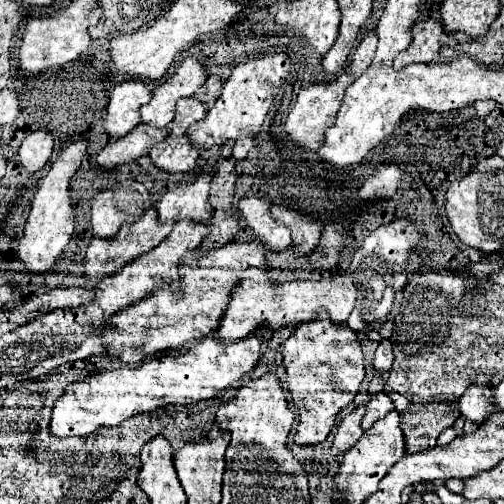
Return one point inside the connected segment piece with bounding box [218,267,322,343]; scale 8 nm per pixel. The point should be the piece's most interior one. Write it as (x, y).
(257, 302)

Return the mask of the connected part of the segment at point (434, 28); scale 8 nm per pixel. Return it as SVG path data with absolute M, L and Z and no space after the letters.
M434 19L418 21L414 25L412 33L414 33L412 45L394 59L394 67L396 69L400 69L400 67L404 67L406 63L412 63L412 61L430 63L438 55L440 47L452 45L452 39L454 39L452 35L444 33L442 25L436 23Z

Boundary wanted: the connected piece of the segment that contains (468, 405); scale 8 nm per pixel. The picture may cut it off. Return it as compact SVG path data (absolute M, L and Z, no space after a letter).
M470 385L466 389L466 393L460 397L460 413L470 419L472 423L476 425L482 425L486 423L486 419L500 411L496 405L494 405L494 395L492 395L492 389L490 387L482 387L482 385Z

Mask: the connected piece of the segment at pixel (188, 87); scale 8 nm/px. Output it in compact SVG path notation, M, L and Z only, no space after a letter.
M186 57L172 79L162 83L148 105L140 107L140 115L144 123L152 123L156 127L166 127L174 119L176 101L182 97L192 97L198 87L206 81L204 67L194 59Z

